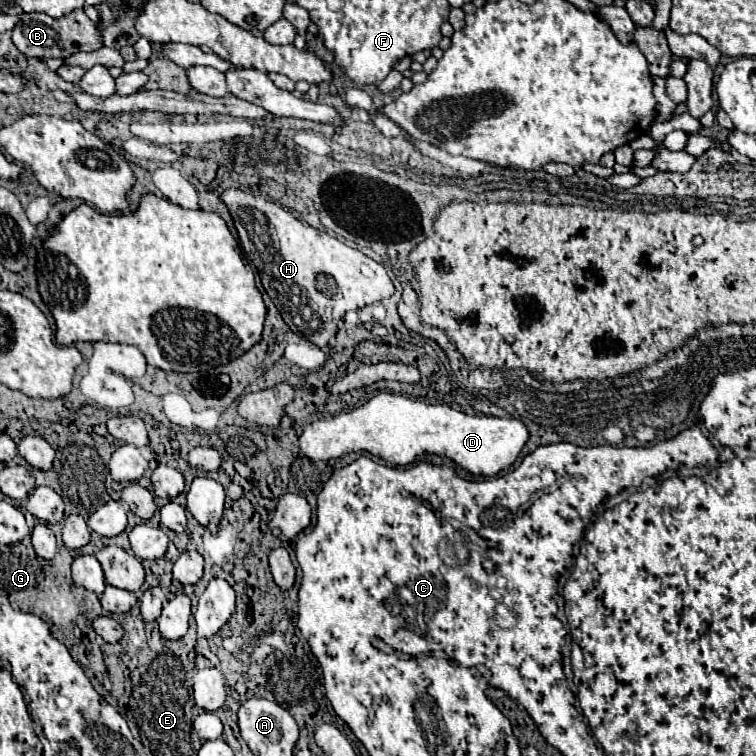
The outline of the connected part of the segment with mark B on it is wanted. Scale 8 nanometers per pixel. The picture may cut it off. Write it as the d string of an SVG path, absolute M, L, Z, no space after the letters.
M82 9L72 11L60 19L54 19L46 13L26 13L16 23L12 31L12 41L26 57L38 57L38 59L50 59L50 57L68 59L78 51L96 51L104 45L98 23L94 23Z

